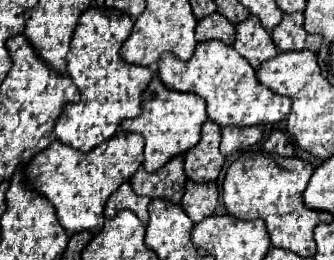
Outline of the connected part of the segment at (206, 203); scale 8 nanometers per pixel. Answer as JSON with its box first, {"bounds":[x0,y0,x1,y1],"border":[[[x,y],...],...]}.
{"bounds":[182,180,218,222],"border":[[[188,180],[186,192],[182,196],[182,208],[192,218],[192,222],[200,222],[212,216],[216,204],[218,204],[218,188],[214,182]]]}

